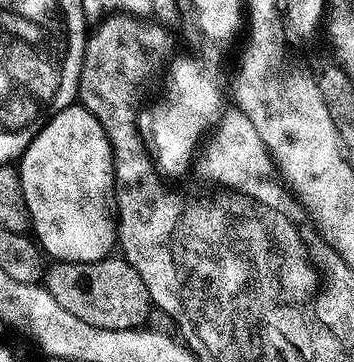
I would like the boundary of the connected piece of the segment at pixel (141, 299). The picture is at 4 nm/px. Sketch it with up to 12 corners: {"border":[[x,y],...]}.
{"border":[[110,255],[53,262],[44,286],[62,309],[100,330],[143,328],[142,277]]}

